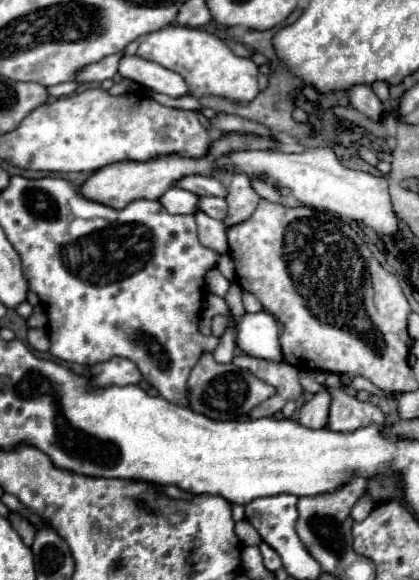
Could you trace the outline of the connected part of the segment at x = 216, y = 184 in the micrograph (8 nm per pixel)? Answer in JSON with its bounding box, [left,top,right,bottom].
[178,176,228,198]

